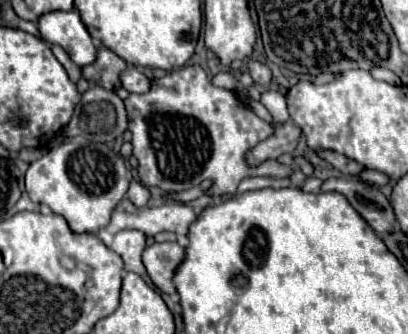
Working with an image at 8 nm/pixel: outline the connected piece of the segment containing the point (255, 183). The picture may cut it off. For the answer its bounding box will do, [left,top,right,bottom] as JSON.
[238,177,290,193]

